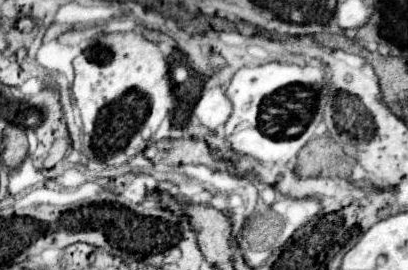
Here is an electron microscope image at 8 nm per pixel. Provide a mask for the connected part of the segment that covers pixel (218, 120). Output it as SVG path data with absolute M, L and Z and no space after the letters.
M216 86L216 88L206 88L194 106L194 118L210 130L218 130L224 126L232 114L232 102L228 102L226 90Z

